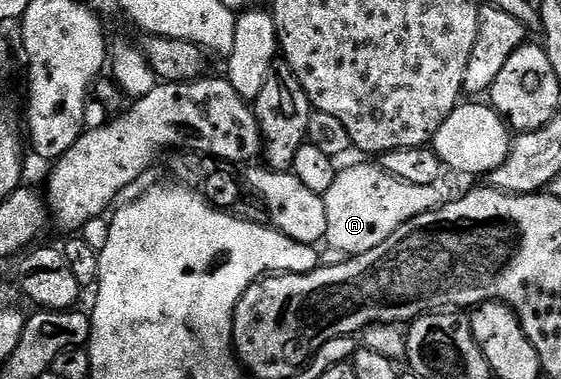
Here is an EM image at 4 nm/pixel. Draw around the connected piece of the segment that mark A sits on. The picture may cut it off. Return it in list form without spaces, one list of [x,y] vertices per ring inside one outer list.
[[[356,164],[346,169],[343,167],[322,196],[326,204],[325,243],[346,256],[365,254],[382,244],[391,232],[414,216],[453,203],[466,192],[466,182],[468,176],[464,172],[450,169],[441,171],[440,181],[434,185],[416,185],[406,184],[390,176],[376,164]]]

